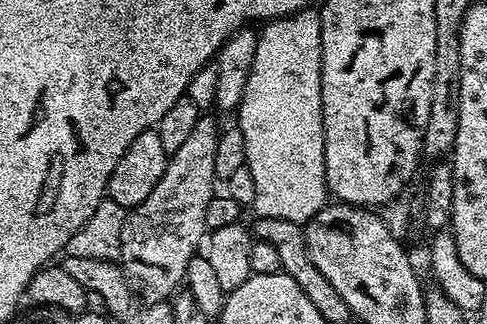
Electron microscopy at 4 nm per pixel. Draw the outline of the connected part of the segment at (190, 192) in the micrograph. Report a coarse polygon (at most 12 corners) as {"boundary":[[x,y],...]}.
{"boundary":[[199,114],[164,177],[127,210],[125,274],[183,286],[207,238],[220,126]]}

